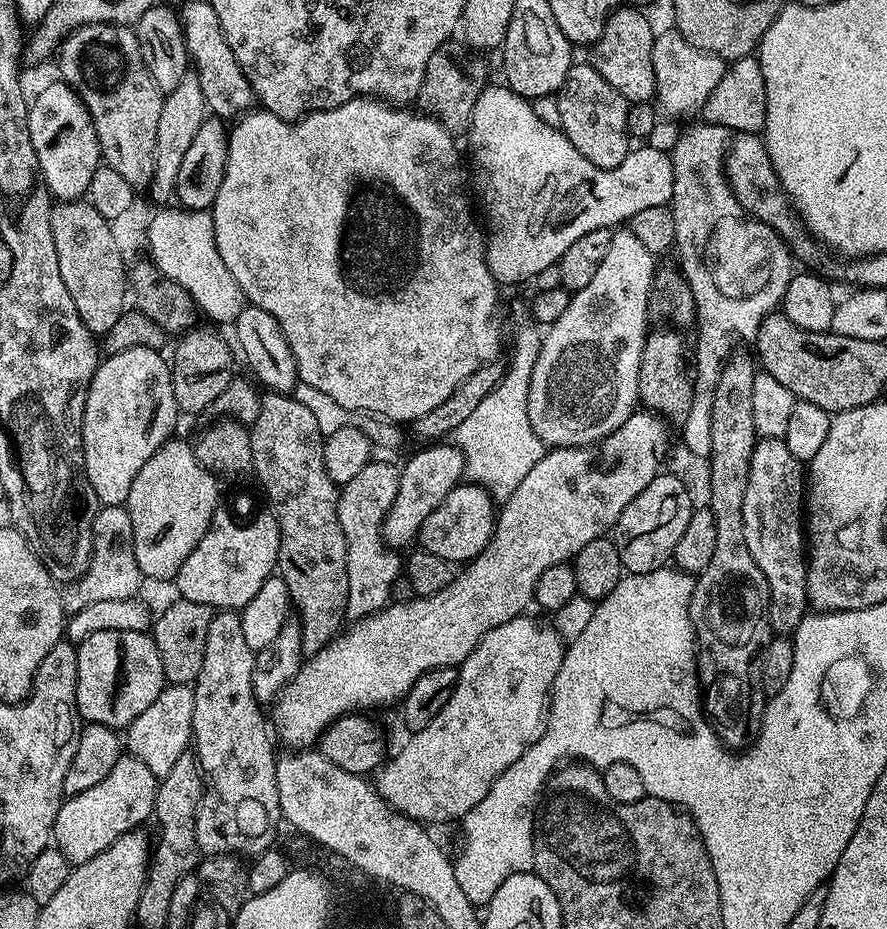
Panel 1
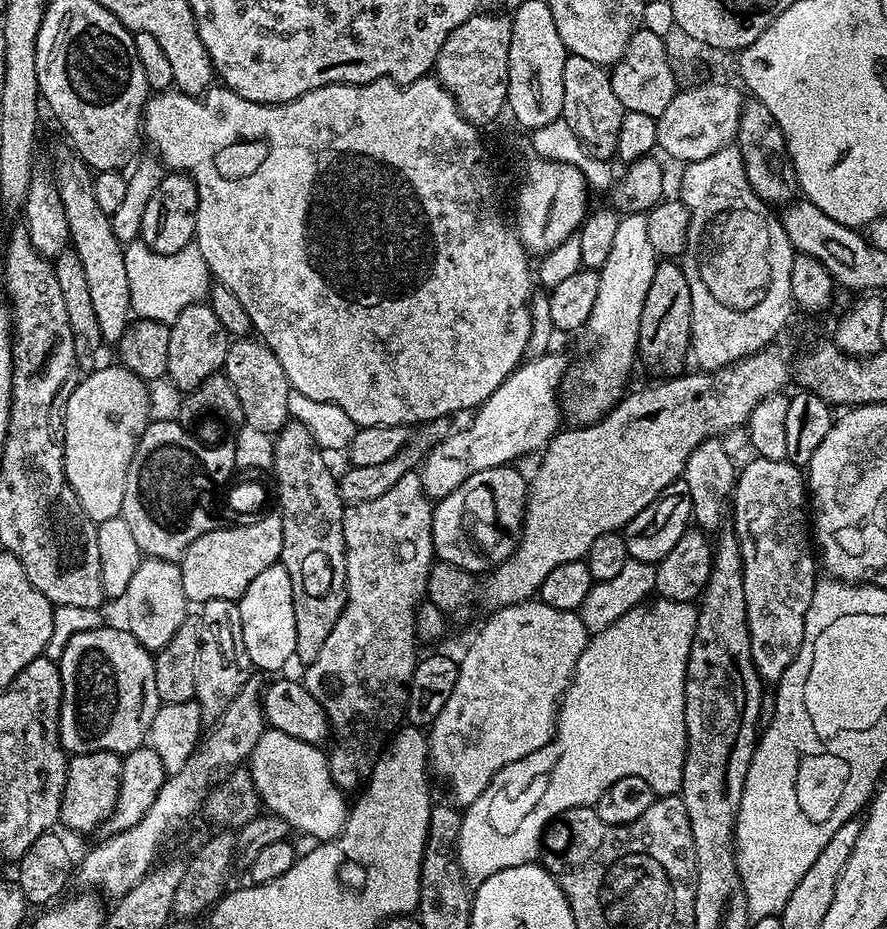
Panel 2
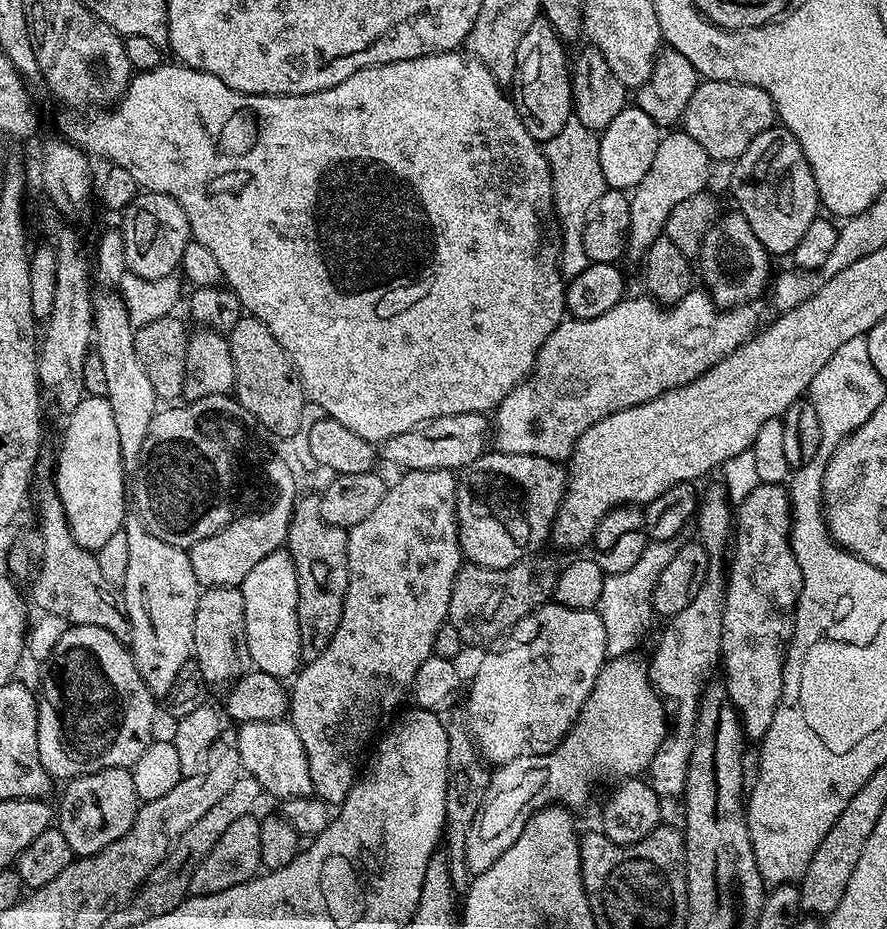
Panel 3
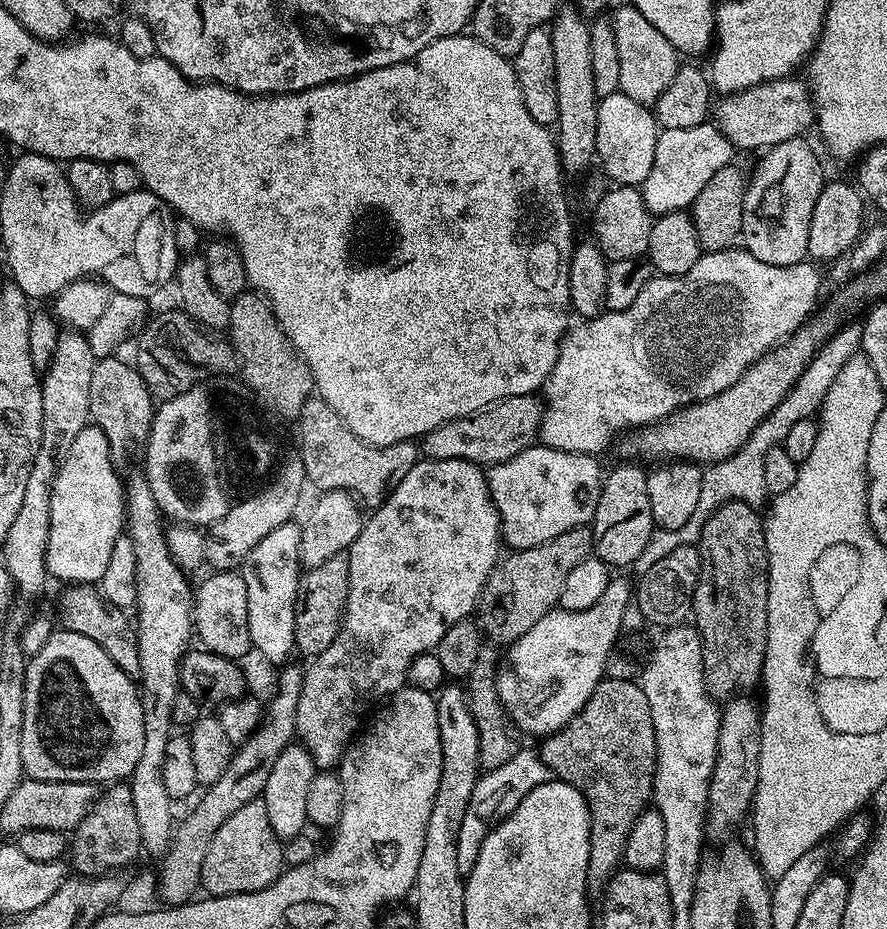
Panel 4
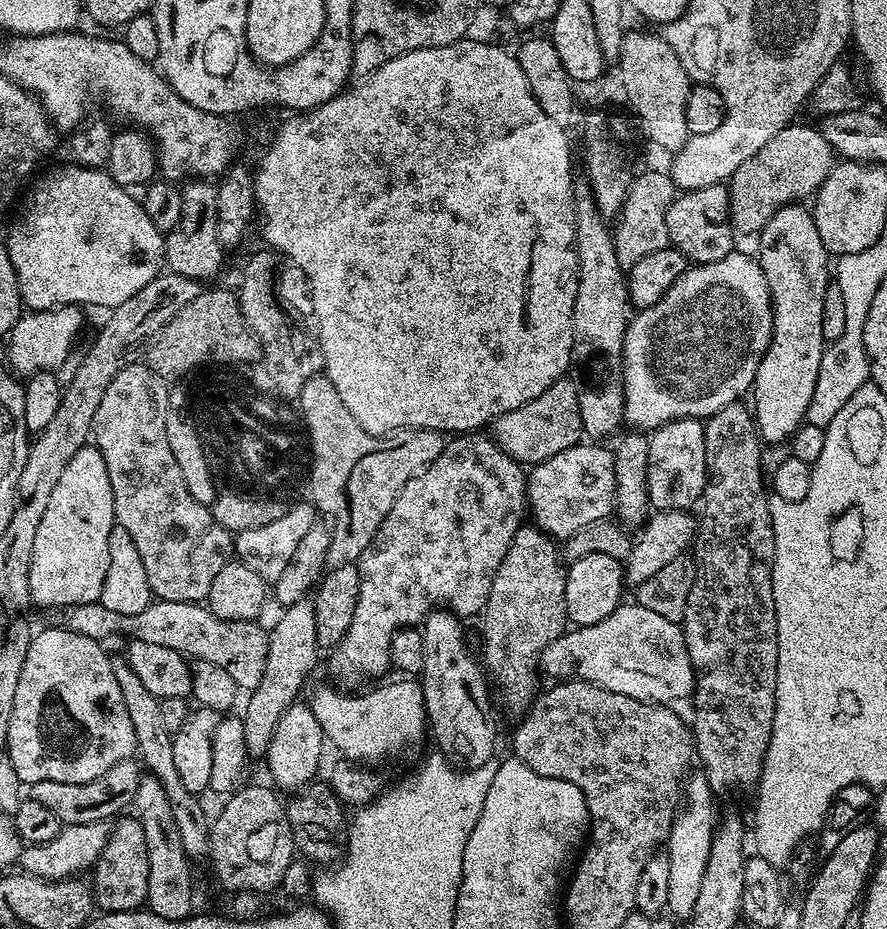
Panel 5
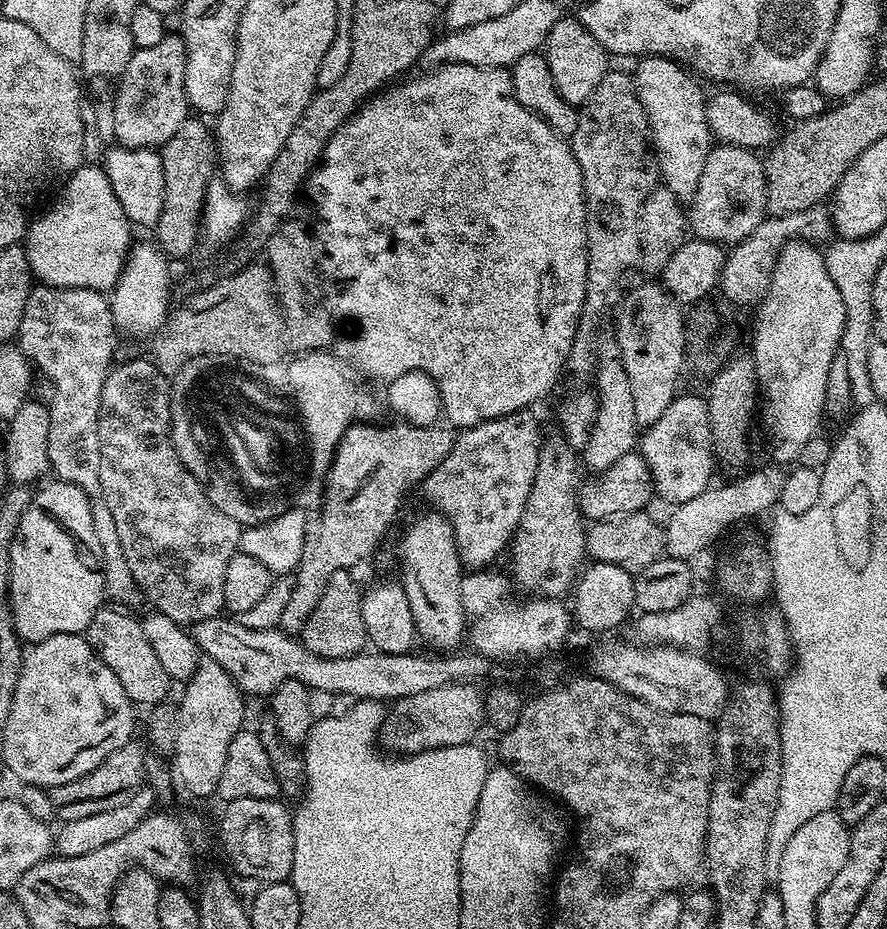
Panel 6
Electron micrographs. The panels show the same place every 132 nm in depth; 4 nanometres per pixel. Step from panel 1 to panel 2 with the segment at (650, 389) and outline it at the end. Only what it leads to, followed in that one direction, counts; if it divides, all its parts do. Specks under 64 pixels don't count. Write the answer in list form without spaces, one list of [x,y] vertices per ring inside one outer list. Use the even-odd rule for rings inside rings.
[[[661,259],[646,294],[646,306],[642,306],[639,359],[644,359],[646,367],[661,372],[661,377],[671,378],[685,371],[684,359],[689,359],[691,343],[690,282],[686,282],[684,269],[675,259]]]

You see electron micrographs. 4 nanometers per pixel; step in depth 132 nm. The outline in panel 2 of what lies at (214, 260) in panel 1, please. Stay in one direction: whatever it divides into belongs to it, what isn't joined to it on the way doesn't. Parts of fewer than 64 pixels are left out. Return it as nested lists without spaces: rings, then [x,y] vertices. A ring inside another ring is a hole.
[[[133,240],[125,245],[124,261],[127,281],[130,282],[132,310],[139,319],[171,324],[182,310],[203,303],[211,293],[211,272],[202,252],[194,244],[174,254],[162,255],[144,241]]]

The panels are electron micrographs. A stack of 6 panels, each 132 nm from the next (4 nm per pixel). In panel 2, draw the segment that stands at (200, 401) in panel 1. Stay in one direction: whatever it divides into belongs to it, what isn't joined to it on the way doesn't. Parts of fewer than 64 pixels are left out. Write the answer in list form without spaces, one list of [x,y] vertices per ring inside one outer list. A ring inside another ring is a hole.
[[[203,302],[188,306],[170,324],[170,362],[168,363],[167,379],[173,380],[181,388],[181,393],[191,392],[199,384],[206,382],[206,378],[217,375],[223,369],[229,343],[229,334],[222,326],[218,314],[214,314],[211,303]]]

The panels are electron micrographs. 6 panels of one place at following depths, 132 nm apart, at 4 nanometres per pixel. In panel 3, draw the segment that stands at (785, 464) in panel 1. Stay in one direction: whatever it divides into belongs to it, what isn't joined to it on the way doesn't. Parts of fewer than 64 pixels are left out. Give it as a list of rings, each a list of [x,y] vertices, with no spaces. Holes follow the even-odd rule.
[[[759,484],[734,512],[734,551],[730,556],[728,587],[724,594],[724,629],[720,654],[732,704],[740,713],[740,725],[752,742],[763,741],[784,689],[784,660],[796,625],[796,603],[802,594],[802,570],[792,549],[792,503],[784,484]]]

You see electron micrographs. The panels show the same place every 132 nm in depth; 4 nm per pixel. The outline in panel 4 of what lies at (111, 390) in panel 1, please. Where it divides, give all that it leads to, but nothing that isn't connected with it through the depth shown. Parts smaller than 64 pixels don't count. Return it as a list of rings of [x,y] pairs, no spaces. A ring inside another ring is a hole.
[[[89,426],[74,438],[70,454],[58,470],[50,498],[50,538],[46,542],[46,566],[53,581],[65,580],[65,585],[95,585],[102,578],[114,542],[125,531],[124,490],[122,476],[116,473],[112,447],[106,434]]]

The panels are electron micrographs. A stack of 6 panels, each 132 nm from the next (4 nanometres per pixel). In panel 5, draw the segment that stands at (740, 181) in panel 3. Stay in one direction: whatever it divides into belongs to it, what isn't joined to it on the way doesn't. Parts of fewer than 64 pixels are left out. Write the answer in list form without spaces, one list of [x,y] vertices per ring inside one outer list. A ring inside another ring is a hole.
[[[799,203],[785,204],[784,207],[774,214],[774,218],[770,218],[770,222],[766,222],[766,226],[758,233],[758,241],[760,240],[760,252],[758,251],[758,259],[760,268],[766,274],[766,282],[769,290],[772,291],[772,337],[768,343],[766,354],[762,358],[762,362],[758,362],[758,374],[754,378],[750,389],[751,403],[754,405],[754,419],[756,421],[756,430],[760,433],[760,439],[765,445],[784,444],[791,441],[792,436],[805,423],[808,407],[814,398],[814,386],[818,382],[818,366],[822,366],[822,354],[826,347],[826,341],[823,338],[822,330],[822,306],[825,301],[827,284],[830,281],[830,254],[826,250],[826,246],[822,246],[822,238],[818,238],[818,226],[814,222],[811,211],[807,207],[801,206]]]

